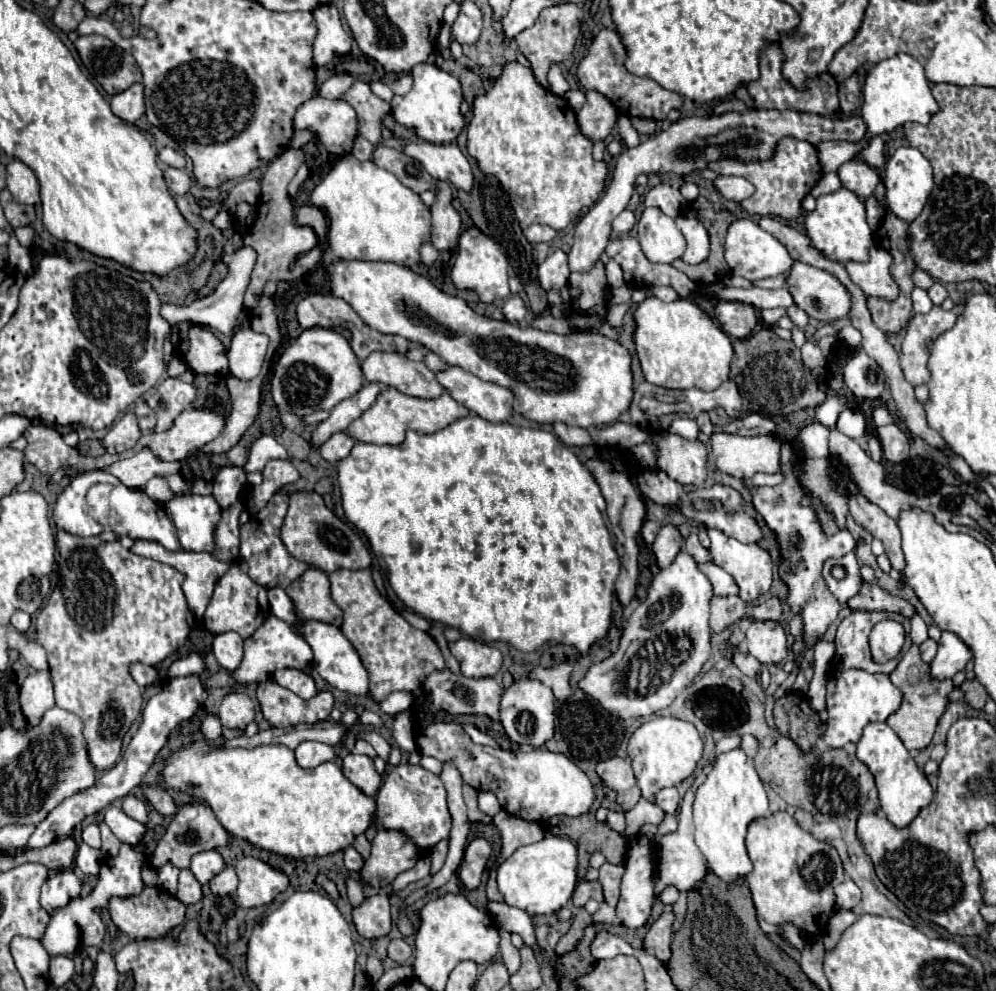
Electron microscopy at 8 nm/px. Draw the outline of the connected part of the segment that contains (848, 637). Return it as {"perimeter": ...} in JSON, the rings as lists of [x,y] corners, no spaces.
{"perimeter":[[[851,611],[849,617],[845,617],[837,629],[835,645],[837,651],[831,661],[831,671],[839,667],[841,671],[847,669],[865,669],[869,673],[891,673],[897,667],[897,659],[879,665],[869,655],[869,631],[877,621],[883,619],[895,619],[903,623],[903,627],[909,631],[909,619],[899,613],[887,613],[887,611]]]}

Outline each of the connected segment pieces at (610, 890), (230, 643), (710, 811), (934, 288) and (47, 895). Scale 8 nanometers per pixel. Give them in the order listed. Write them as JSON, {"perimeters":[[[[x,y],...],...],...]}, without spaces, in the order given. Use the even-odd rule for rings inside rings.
{"perimeters":[[[[605,863],[605,865],[599,869],[599,883],[603,885],[605,903],[609,903],[611,907],[617,907],[619,893],[621,893],[621,877],[623,877],[623,875],[625,875],[625,867],[623,867],[623,865]]],[[[233,631],[217,635],[213,641],[213,653],[215,653],[221,667],[235,671],[243,661],[243,639],[241,639],[241,635],[237,635]]],[[[733,749],[727,753],[721,753],[715,763],[713,763],[713,771],[707,775],[705,783],[697,789],[695,795],[695,803],[693,803],[693,825],[695,825],[695,843],[701,849],[701,853],[707,859],[709,869],[725,883],[735,883],[737,879],[747,879],[747,875],[753,871],[753,863],[747,855],[745,849],[745,835],[747,835],[747,827],[759,819],[759,817],[767,817],[769,815],[769,799],[767,793],[763,789],[763,783],[753,767],[753,761],[747,759],[747,755],[741,749]]],[[[935,281],[927,293],[929,293],[929,299],[931,299],[935,305],[941,305],[943,299],[947,297],[947,291],[945,291],[945,287],[943,287],[939,281]]],[[[73,869],[59,871],[51,875],[41,887],[41,905],[51,913],[57,907],[65,907],[71,899],[79,897],[81,879],[73,873]]]]}

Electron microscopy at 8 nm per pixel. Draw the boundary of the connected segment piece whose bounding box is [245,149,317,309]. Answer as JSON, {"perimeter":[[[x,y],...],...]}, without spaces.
{"perimeter":[[[287,149],[281,157],[277,157],[267,173],[263,175],[261,181],[261,191],[265,191],[265,195],[261,195],[261,201],[257,203],[257,237],[267,237],[265,247],[257,247],[257,263],[255,269],[251,273],[251,281],[247,285],[245,291],[245,307],[247,309],[255,309],[263,287],[267,281],[283,281],[291,277],[289,265],[295,261],[295,257],[299,253],[307,253],[317,245],[317,237],[313,233],[313,229],[303,229],[301,225],[297,225],[295,221],[295,211],[293,211],[293,201],[287,193],[287,185],[289,181],[295,177],[299,165],[305,161],[305,155],[301,149]]]}

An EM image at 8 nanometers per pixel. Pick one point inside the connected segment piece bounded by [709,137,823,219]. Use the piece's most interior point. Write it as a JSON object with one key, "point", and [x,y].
{"point":[780,184]}

